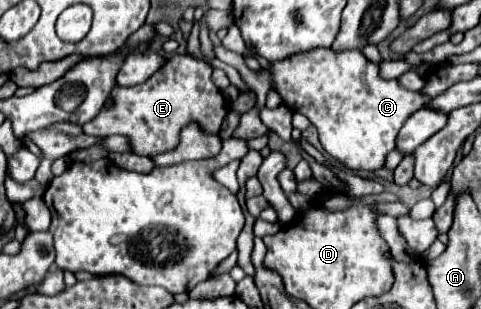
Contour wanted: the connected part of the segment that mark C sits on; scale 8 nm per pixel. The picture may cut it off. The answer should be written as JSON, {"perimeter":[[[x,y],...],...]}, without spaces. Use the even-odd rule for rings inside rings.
{"perimeter":[[[215,46],[215,56],[237,68],[243,82],[257,94],[256,104],[241,116],[233,136],[250,140],[269,131],[260,120],[259,112],[266,105],[269,88],[275,86],[293,112],[301,112],[311,120],[319,132],[323,150],[351,170],[379,170],[385,156],[395,148],[395,138],[403,122],[429,102],[429,98],[399,86],[397,80],[381,80],[379,66],[371,64],[359,50],[335,52],[329,47],[316,48],[271,62],[269,68],[257,72],[249,70],[239,54],[223,46]]]}

